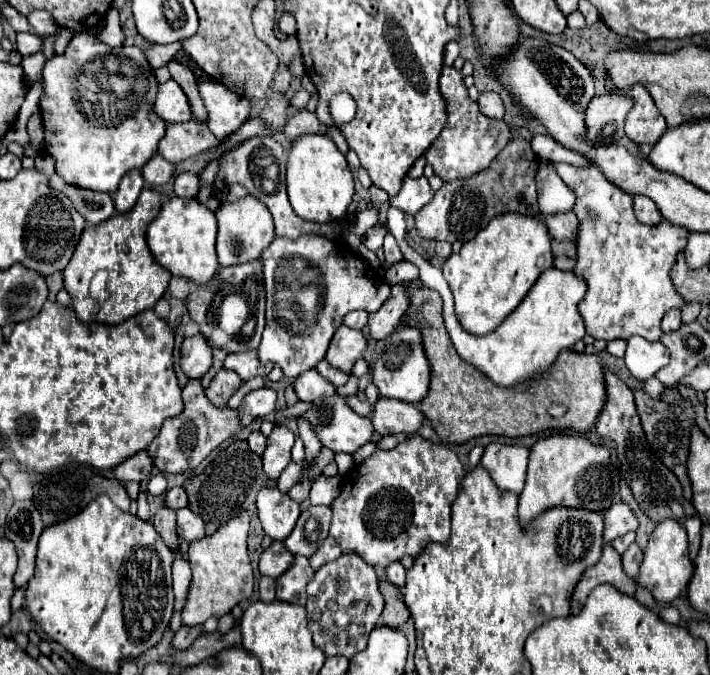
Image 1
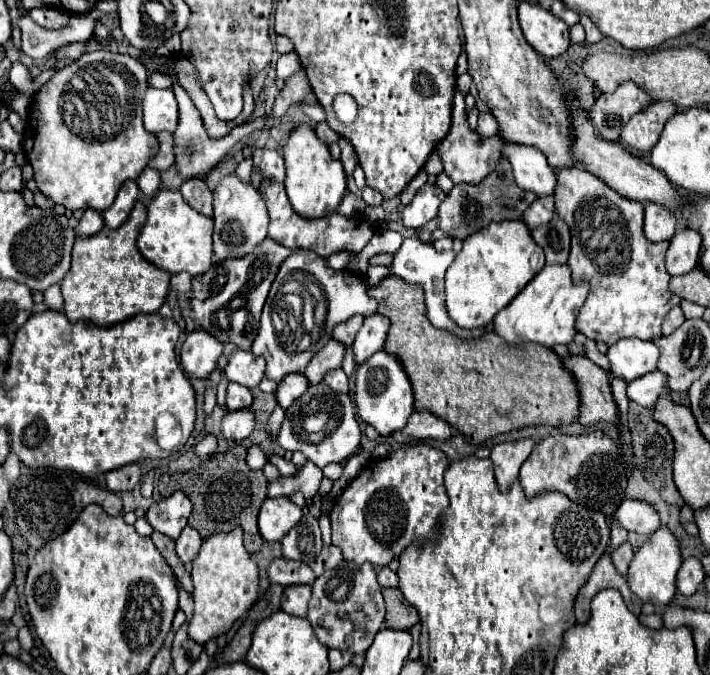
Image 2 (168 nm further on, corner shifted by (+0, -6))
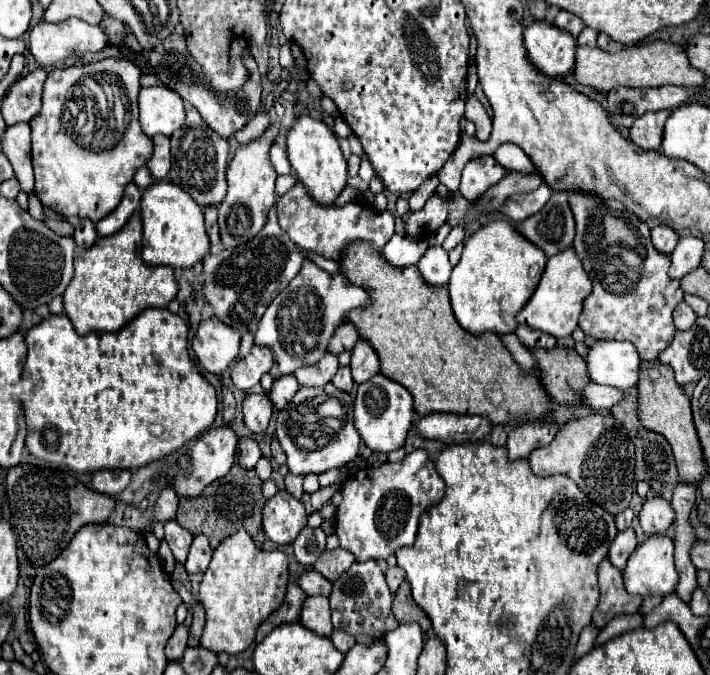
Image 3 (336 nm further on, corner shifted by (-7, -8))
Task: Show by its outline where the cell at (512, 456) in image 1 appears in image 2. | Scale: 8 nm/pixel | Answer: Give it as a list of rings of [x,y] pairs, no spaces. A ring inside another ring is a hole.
[[[523,437],[517,441],[499,443],[491,449],[491,461],[495,465],[495,479],[499,489],[509,489],[511,483],[519,477],[519,467],[531,455],[535,441],[531,437]]]

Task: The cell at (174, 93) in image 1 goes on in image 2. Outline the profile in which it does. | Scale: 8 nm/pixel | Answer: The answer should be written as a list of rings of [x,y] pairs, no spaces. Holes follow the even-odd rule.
[[[149,87],[143,97],[143,125],[149,133],[175,131],[179,119],[177,99],[173,89],[153,89]]]

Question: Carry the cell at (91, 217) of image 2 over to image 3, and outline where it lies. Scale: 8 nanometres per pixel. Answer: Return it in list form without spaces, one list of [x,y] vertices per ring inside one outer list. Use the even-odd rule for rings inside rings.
[[[82,219],[82,223],[74,229],[74,239],[76,239],[76,245],[78,245],[80,249],[92,247],[94,241],[98,239],[96,225],[94,225],[90,219]]]

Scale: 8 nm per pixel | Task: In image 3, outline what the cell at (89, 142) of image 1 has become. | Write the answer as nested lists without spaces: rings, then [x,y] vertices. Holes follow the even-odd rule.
[[[112,57],[86,67],[52,69],[48,73],[42,109],[34,119],[30,119],[36,193],[46,207],[68,217],[88,217],[94,223],[116,209],[124,187],[132,183],[134,173],[154,153],[154,143],[148,135],[144,135],[138,121],[138,93],[142,89],[140,77],[142,73],[132,61]],[[104,79],[122,79],[124,85],[108,85],[104,89]],[[94,91],[108,91],[108,97],[112,97],[112,111],[104,115],[100,129],[84,131],[96,103]],[[122,91],[124,99],[120,95]],[[122,105],[128,105],[128,109]],[[82,111],[86,111],[84,119],[80,117]]]

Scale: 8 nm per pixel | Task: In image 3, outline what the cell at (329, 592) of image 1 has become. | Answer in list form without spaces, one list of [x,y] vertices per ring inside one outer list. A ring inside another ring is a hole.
[[[376,561],[354,563],[346,573],[342,573],[332,583],[330,611],[334,631],[346,631],[348,635],[354,637],[368,635],[372,639],[380,639],[384,635],[384,619],[388,617],[390,609],[392,609],[392,593]]]

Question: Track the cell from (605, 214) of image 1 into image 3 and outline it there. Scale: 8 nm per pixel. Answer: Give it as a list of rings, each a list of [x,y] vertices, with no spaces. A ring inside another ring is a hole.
[[[568,191],[568,203],[576,219],[576,239],[574,239],[574,251],[578,259],[582,261],[584,269],[588,271],[594,289],[584,299],[584,311],[580,315],[580,329],[594,337],[594,339],[618,339],[618,341],[630,341],[636,345],[640,357],[644,361],[654,361],[658,353],[670,343],[676,329],[672,323],[672,311],[682,301],[684,291],[680,289],[680,281],[672,281],[668,277],[670,257],[662,255],[654,249],[650,241],[650,227],[646,223],[640,223],[640,219],[622,207],[618,201],[604,201],[596,195],[584,193],[584,191]]]

